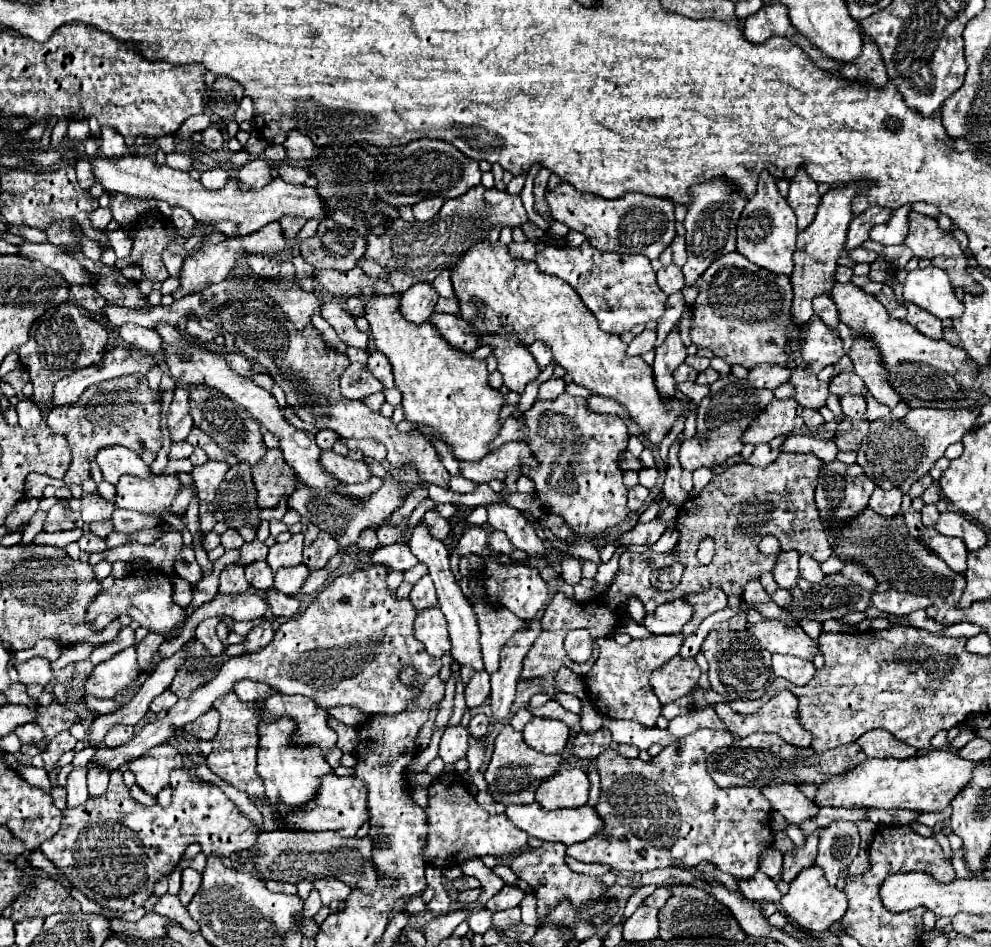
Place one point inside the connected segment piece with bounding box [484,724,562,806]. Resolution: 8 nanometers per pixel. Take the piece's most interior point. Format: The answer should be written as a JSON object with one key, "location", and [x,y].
{"location":[516,770]}

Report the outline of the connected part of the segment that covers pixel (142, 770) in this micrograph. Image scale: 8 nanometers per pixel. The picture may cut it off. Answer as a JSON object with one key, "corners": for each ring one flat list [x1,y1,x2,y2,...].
{"corners":[[168,744,158,746,128,764,128,770,136,774,138,786,150,796,158,796,158,792,170,784,168,776,176,768,182,768,182,754]]}

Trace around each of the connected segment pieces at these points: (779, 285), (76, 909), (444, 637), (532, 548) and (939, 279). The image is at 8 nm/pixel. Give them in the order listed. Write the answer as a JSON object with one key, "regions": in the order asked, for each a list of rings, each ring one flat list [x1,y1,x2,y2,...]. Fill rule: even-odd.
{"regions":[[[730,252,712,262,712,266,708,266,696,280,696,286,700,292,692,308,692,342,698,348,710,348,730,366,740,364,744,368,754,368,758,364,778,364,794,368,788,348,792,346,790,332,798,326,790,316,790,276,758,270,758,266,748,262,744,254]],[[42,878,34,882,28,894,24,894,22,898,16,898,4,910,4,918,10,918,12,922,20,922,26,918,48,918,56,912,67,910,70,914,81,913,79,902,62,888,58,880]],[[438,606,424,608,416,614,414,620,414,634,416,638,424,644,426,652,432,654,434,658,442,658,444,654,450,652,450,642,448,642,448,628,446,628,446,618,438,610]],[[492,504,486,508,488,508,488,522,496,530,506,532,506,536,518,550,526,552,528,556,534,556,534,554,540,558,550,556,544,540,534,532,534,528,528,524,528,520,522,516,520,510,508,504]],[[936,266,916,268,908,272,904,300,918,304,940,320,958,320,964,312,964,305,955,295,948,276]]]}

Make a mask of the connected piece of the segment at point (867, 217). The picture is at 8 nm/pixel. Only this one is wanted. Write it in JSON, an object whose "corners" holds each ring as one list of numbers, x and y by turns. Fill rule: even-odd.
{"corners":[[873,206,858,216,852,218,850,224,850,232,848,232,848,240,846,240,846,248,856,248,860,246,864,240,868,240,868,232,878,224,884,224,892,218,894,210,882,210,880,206]]}

